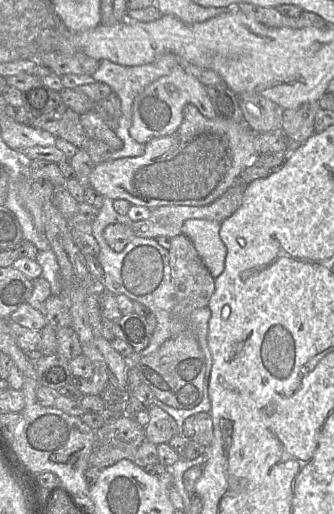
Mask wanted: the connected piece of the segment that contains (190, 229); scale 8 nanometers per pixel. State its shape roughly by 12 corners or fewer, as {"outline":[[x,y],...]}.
{"outline":[[188,219],[181,233],[214,279],[227,254],[218,222]]}

